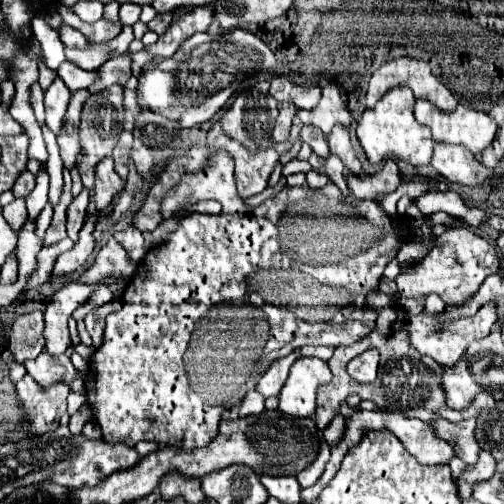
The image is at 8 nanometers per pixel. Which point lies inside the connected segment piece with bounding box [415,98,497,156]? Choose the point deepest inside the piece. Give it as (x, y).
(473, 128)

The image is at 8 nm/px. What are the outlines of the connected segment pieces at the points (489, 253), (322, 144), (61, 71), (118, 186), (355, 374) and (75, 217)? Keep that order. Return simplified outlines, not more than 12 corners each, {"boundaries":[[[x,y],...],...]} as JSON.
{"boundaries":[[[465,226],[397,276],[399,294],[463,306],[501,256]],[[303,126],[301,140],[317,156],[329,156],[327,140],[315,126]],[[65,60],[57,76],[71,92],[95,82],[97,72],[81,70]],[[113,160],[95,166],[95,206],[107,208],[125,188]],[[375,348],[353,358],[347,372],[357,382],[377,378],[379,354]],[[81,190],[67,208],[67,232],[73,242],[87,218],[91,192]]]}

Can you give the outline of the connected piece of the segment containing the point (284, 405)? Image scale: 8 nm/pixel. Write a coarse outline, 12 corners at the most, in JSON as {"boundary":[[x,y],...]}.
{"boundary":[[297,358],[279,394],[279,410],[313,416],[317,388],[331,370],[319,358]]}

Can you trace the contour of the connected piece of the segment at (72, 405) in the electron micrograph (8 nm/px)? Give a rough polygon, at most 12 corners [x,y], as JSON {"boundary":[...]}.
{"boundary":[[71,391],[67,411],[75,414],[86,402],[84,392]]}

